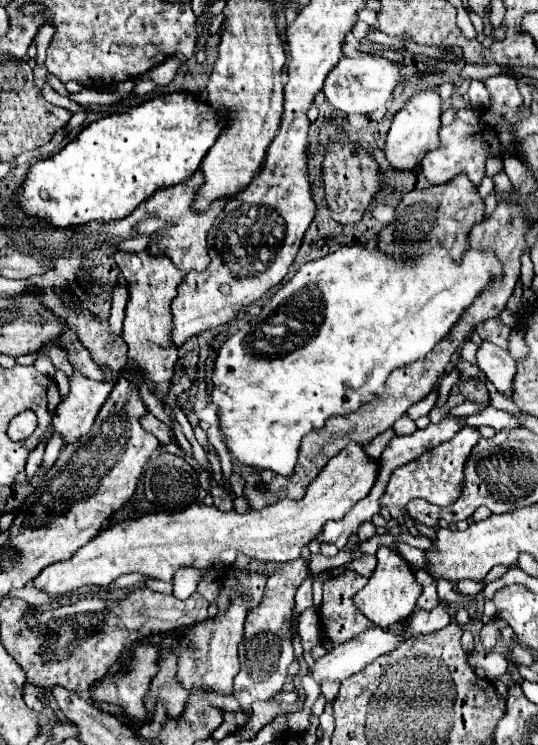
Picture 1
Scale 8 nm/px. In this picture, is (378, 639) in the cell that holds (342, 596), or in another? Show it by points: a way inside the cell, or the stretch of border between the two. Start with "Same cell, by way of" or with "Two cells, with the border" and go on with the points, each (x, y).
Two cells, with the border (327, 653), (332, 651), (333, 647), (338, 647), (341, 643), (357, 638), (357, 635), (363, 634), (363, 631), (369, 630), (369, 627), (374, 626)

